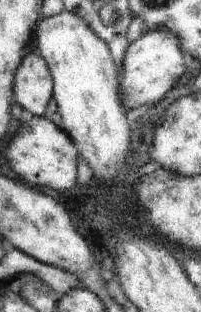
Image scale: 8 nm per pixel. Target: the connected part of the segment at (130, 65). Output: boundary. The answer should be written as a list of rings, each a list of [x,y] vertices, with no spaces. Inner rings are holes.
[[[157,27],[153,31],[144,32],[140,39],[130,43],[118,71],[119,97],[125,114],[131,109],[145,109],[149,105],[157,105],[171,89],[183,82],[181,75],[185,73],[185,59],[179,39],[173,31],[165,27]]]

